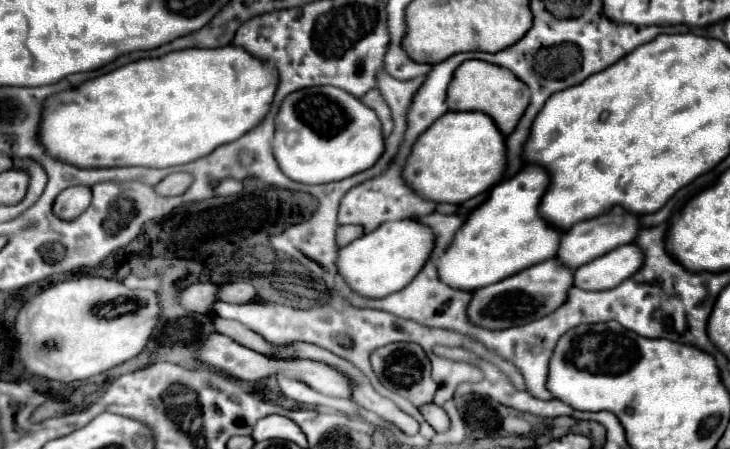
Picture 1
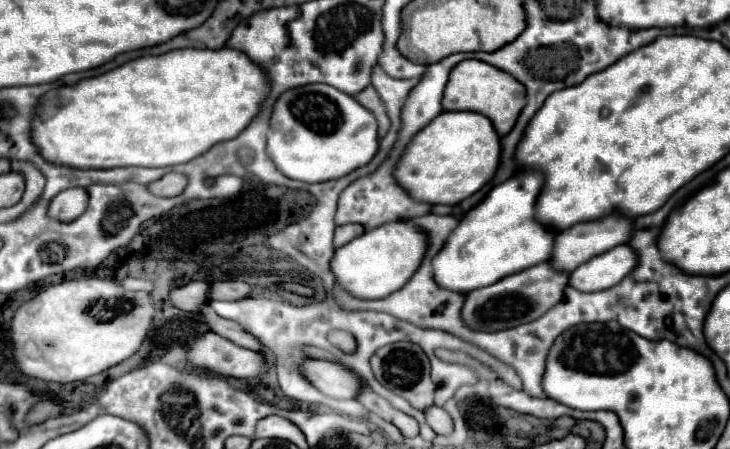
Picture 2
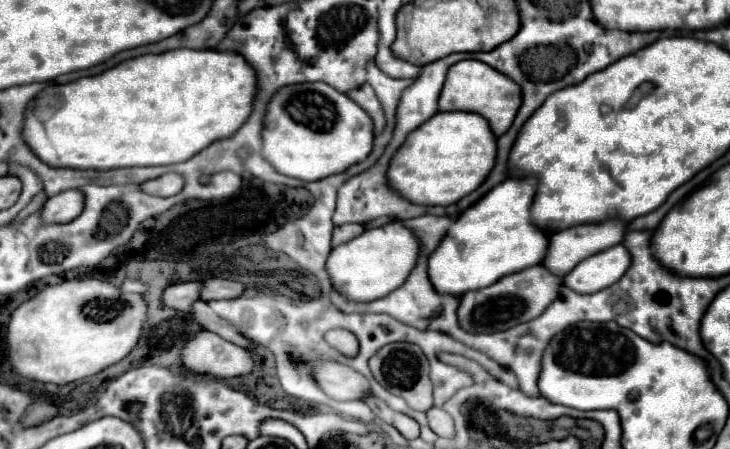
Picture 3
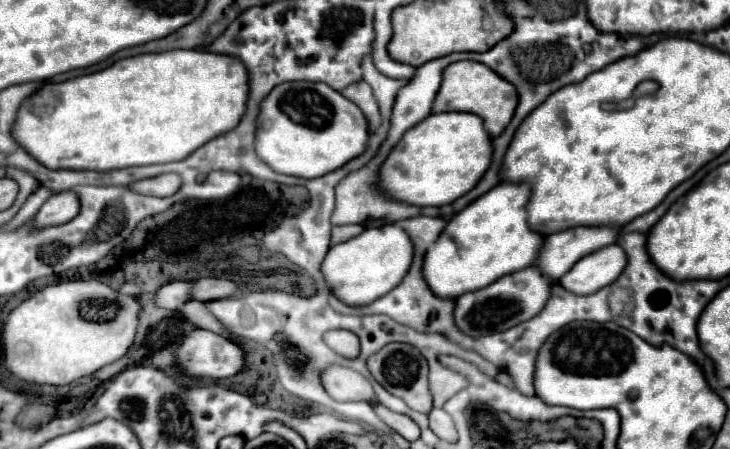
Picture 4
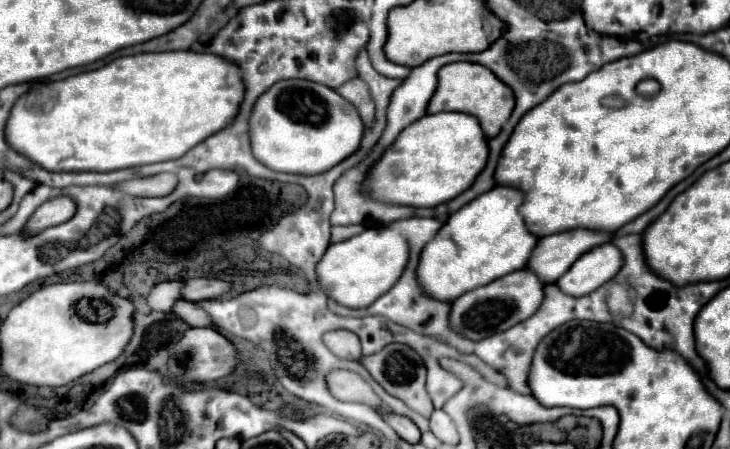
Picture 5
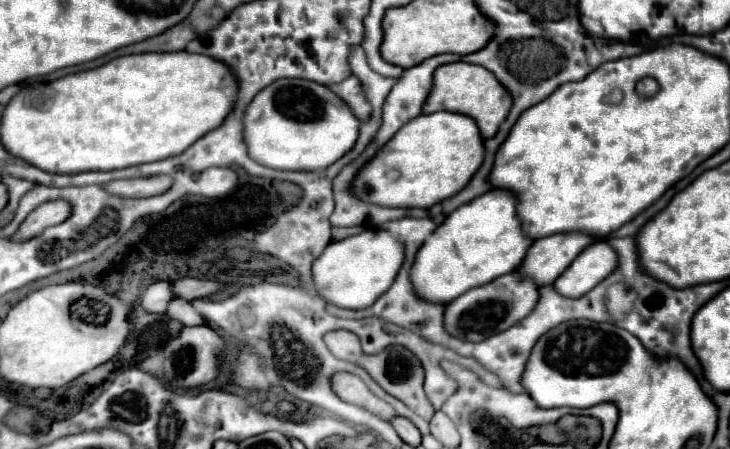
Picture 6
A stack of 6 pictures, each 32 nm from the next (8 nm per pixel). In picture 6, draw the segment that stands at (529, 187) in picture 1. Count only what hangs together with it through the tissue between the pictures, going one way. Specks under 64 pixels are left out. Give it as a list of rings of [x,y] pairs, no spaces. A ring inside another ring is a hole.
[[[494,188],[464,208],[454,210],[416,254],[410,278],[418,296],[428,302],[448,304],[476,286],[518,270],[534,240],[524,234],[516,204],[514,192]]]

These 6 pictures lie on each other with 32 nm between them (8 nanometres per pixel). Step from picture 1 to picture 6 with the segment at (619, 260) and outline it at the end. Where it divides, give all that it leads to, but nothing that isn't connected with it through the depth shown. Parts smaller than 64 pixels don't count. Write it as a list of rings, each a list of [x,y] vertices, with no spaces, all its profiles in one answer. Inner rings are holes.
[[[596,242],[588,246],[566,268],[566,272],[554,282],[554,288],[562,296],[584,296],[600,280],[606,280],[618,266],[618,252],[608,242]]]

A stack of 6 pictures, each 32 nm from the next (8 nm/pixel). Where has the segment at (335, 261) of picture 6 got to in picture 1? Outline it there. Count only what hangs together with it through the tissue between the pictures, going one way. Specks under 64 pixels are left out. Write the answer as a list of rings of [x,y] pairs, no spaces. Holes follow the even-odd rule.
[[[406,218],[404,221],[386,222],[372,231],[370,236],[362,236],[352,244],[340,248],[336,266],[354,292],[370,298],[384,298],[412,282],[412,278],[424,268],[426,260],[430,258],[434,244],[436,232],[418,220]]]

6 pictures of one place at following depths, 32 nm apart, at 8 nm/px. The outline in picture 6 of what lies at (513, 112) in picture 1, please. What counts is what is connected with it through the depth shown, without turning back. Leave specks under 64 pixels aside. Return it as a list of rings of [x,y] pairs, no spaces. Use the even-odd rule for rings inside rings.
[[[454,62],[454,64],[444,64],[436,70],[434,76],[434,88],[432,96],[428,96],[428,104],[424,104],[424,114],[448,110],[448,112],[458,112],[466,114],[476,120],[482,138],[492,138],[500,124],[506,120],[508,112],[512,108],[512,96],[504,86],[496,80],[496,76],[486,70],[484,66],[476,64],[466,64],[466,62]]]

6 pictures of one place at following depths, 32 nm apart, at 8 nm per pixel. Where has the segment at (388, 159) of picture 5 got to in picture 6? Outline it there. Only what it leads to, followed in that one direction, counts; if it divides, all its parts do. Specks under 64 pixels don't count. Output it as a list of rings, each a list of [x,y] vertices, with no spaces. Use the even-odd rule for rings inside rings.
[[[450,112],[422,114],[416,120],[410,120],[404,128],[400,128],[400,132],[388,142],[388,146],[384,146],[378,156],[364,166],[364,172],[360,172],[360,180],[356,180],[356,192],[360,192],[364,200],[372,200],[374,204],[404,204],[404,208],[432,208],[434,204],[440,204],[442,200],[458,194],[472,180],[482,162],[484,138],[480,136],[476,120],[464,114]],[[388,170],[396,170],[398,178],[390,180],[386,176]]]

